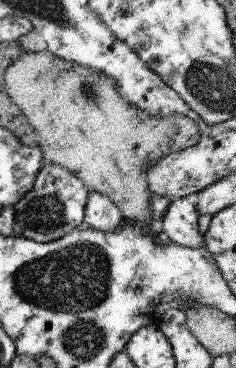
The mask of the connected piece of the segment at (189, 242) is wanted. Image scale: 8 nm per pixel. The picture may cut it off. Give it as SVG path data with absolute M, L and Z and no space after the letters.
M181 197L170 202L162 221L159 222L159 230L174 243L203 249L205 236L198 228L200 218L198 210L187 197Z

